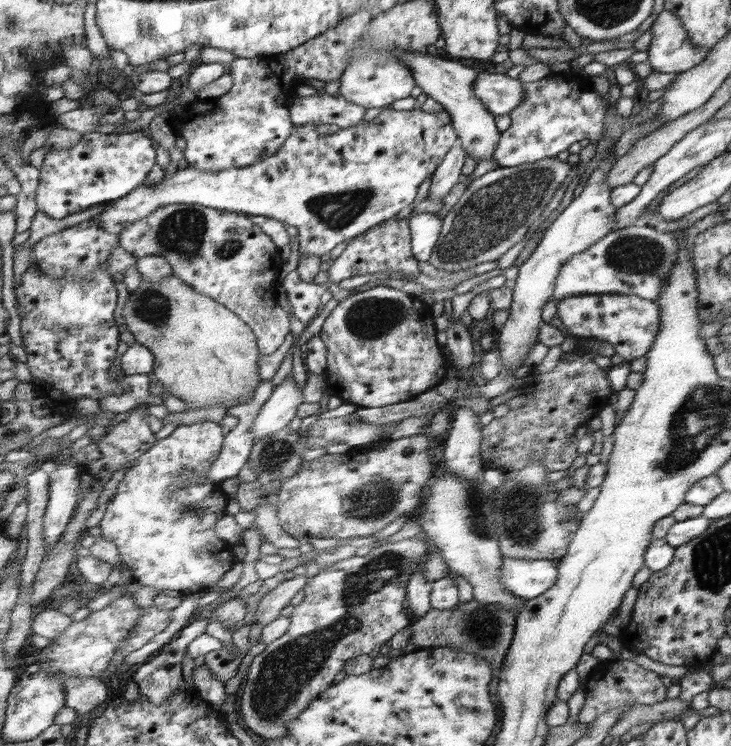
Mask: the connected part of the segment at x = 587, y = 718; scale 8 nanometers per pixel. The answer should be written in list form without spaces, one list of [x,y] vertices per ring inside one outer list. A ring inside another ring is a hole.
[[[606,660],[598,663],[586,681],[586,699],[580,710],[579,722],[594,723],[601,715],[625,705],[652,705],[666,700],[662,677],[632,660]]]

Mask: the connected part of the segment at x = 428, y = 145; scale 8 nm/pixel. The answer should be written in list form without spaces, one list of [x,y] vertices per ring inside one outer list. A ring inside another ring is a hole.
[[[386,108],[371,122],[324,135],[316,132],[318,125],[297,125],[286,143],[268,159],[244,168],[230,168],[219,172],[201,172],[198,168],[182,168],[168,174],[156,185],[142,185],[121,199],[104,204],[102,212],[93,216],[104,233],[118,235],[136,220],[146,218],[150,212],[164,204],[201,204],[249,216],[267,216],[281,220],[286,226],[298,229],[299,255],[312,253],[321,257],[328,254],[344,240],[356,239],[373,227],[392,219],[402,208],[414,202],[418,187],[432,175],[447,157],[447,153],[459,143],[451,114],[428,113],[422,110],[394,110]]]

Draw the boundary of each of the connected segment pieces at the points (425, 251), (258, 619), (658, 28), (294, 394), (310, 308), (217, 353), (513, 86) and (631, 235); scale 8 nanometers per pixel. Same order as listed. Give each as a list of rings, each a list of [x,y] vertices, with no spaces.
[[[420,212],[409,217],[411,228],[411,249],[420,262],[428,262],[436,247],[443,222],[436,213]]]
[[[294,576],[266,594],[258,604],[253,624],[261,624],[266,627],[277,620],[280,612],[291,604],[292,598],[296,596],[297,592],[302,591],[306,584],[306,576]]]
[[[664,9],[650,27],[652,40],[649,45],[648,62],[656,72],[680,74],[698,66],[706,59],[708,51],[696,48],[688,40],[688,32],[680,18]]]
[[[284,380],[276,386],[250,425],[254,442],[263,440],[268,434],[288,426],[302,402],[304,402],[304,394],[294,380]]]
[[[295,269],[278,286],[285,288],[294,317],[308,326],[322,309],[320,296],[326,292],[326,285],[302,281]]]
[[[174,273],[160,281],[146,281],[142,278],[138,288],[129,292],[122,314],[124,324],[134,335],[135,342],[145,346],[154,355],[152,373],[165,395],[173,394],[194,409],[221,404],[232,406],[236,405],[237,398],[238,404],[246,402],[260,384],[257,373],[261,353],[254,330],[228,307],[212,297],[196,292],[196,289]]]
[[[482,71],[476,75],[475,96],[494,116],[509,114],[522,104],[523,82],[502,73]]]
[[[646,224],[616,229],[600,241],[564,261],[554,281],[556,302],[582,294],[624,293],[655,301],[664,290],[664,283],[678,255],[672,232],[660,232]]]

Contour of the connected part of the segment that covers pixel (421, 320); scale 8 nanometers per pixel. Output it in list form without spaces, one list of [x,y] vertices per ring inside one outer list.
[[[374,286],[340,301],[325,319],[320,337],[327,348],[327,388],[333,396],[358,407],[378,408],[406,402],[420,392],[434,389],[446,376],[446,358],[436,342],[430,308],[414,295],[391,286]]]

